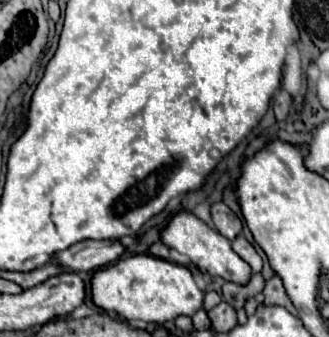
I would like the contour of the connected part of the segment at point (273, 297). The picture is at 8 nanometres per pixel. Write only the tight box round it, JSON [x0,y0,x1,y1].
[263,275,297,315]

